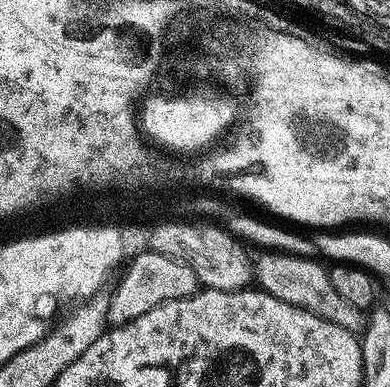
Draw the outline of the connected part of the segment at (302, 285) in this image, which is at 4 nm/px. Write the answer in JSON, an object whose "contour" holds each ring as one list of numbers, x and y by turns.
{"contour":[[266,254,262,261,256,264,256,284,263,292,280,298,280,302,307,308,325,320,336,322,340,326,351,330,358,330,364,324,363,309,357,308,348,300,342,298,336,292,336,286,332,286,330,273,324,267,317,264,318,260,305,256,285,254]]}

